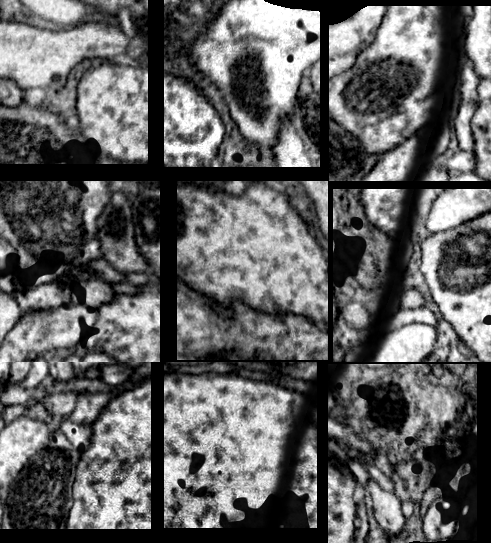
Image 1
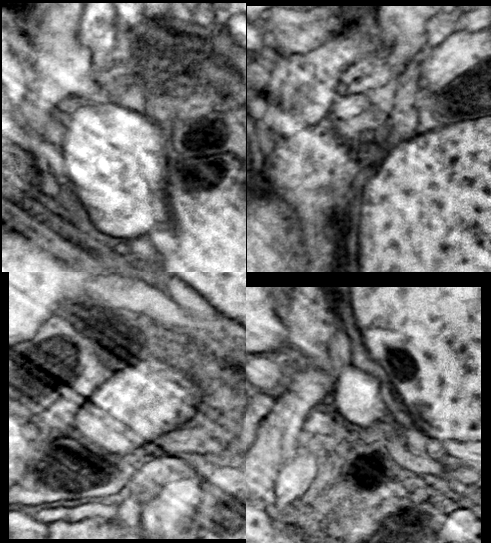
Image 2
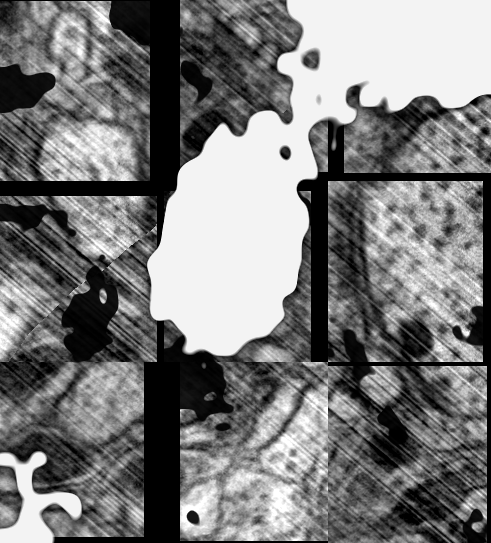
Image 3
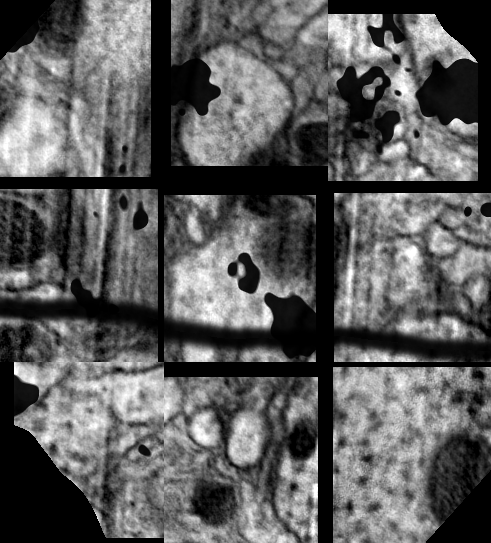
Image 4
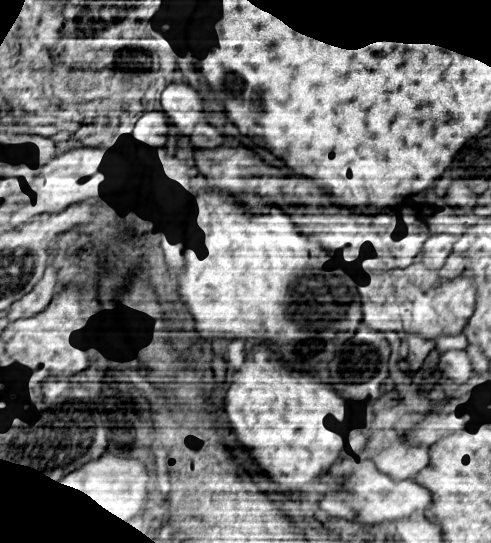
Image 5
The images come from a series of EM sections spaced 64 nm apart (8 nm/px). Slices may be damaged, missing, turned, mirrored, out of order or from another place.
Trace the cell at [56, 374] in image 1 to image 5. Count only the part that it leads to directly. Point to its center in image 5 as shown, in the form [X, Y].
[435, 250]

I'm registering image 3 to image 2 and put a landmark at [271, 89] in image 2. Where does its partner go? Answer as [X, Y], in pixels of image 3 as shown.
[274, 85]

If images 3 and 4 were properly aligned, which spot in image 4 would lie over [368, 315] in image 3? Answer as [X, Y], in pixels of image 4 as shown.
[284, 385]

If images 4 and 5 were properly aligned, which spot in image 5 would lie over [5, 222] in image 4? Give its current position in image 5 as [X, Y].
[65, 443]

